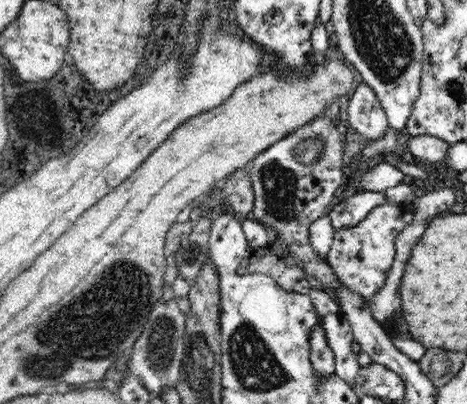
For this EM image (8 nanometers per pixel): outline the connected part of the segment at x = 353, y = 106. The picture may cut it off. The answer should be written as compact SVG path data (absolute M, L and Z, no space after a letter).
M363 81L358 82L356 92L352 92L348 100L348 122L364 136L366 145L380 139L389 128L385 110L376 93Z

